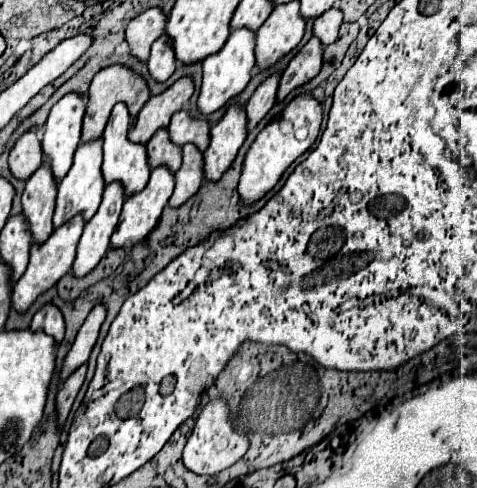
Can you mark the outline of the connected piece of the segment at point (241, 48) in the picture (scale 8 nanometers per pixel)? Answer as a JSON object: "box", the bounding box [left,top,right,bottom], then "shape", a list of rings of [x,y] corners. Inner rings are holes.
{"box":[198,28,256,116],"shape":[[[248,28],[234,30],[230,34],[230,38],[226,40],[224,48],[220,52],[208,56],[208,60],[202,62],[202,88],[200,88],[200,96],[198,96],[200,114],[208,116],[208,114],[220,110],[224,104],[228,104],[232,98],[236,98],[246,88],[246,84],[252,78],[252,68],[256,64],[254,40],[256,40],[256,34],[252,34]]]}

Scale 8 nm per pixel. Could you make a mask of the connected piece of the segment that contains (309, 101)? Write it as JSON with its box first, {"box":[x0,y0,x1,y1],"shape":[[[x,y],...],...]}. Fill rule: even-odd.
{"box":[238,94,322,206],"shape":[[[304,94],[304,96],[294,98],[294,102],[290,102],[284,108],[282,116],[272,120],[258,134],[258,138],[254,140],[254,144],[250,146],[250,150],[246,154],[242,178],[238,184],[238,194],[240,194],[242,206],[252,206],[278,184],[278,180],[286,172],[286,168],[316,142],[320,124],[322,124],[322,106],[312,98],[312,94]]]}

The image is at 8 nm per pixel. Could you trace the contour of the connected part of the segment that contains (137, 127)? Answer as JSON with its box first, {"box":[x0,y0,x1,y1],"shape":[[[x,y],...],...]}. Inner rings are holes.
{"box":[128,78,194,144],"shape":[[[180,78],[166,92],[152,96],[140,114],[134,118],[132,128],[128,130],[128,140],[134,144],[146,144],[156,130],[166,128],[172,114],[176,114],[192,96],[194,84],[190,78]]]}

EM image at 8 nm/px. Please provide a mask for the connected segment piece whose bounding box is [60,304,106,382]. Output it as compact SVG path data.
M98 304L88 314L88 318L86 318L84 326L80 328L80 332L78 332L78 336L76 336L70 352L64 358L64 366L60 370L60 382L64 382L72 372L76 372L82 364L88 362L88 356L90 356L90 352L92 352L92 348L96 344L98 330L100 330L104 318L106 318L106 310L104 310L102 304Z

